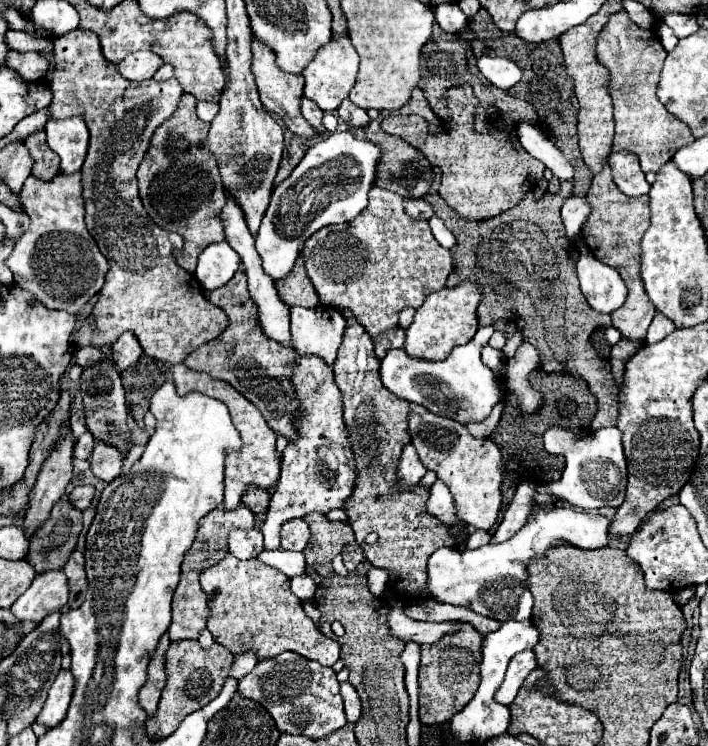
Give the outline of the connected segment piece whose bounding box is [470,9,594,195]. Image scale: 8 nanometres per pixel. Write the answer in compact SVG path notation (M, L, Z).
M480 9L472 19L470 19L470 27L478 33L478 41L472 45L472 51L476 57L480 55L490 55L490 57L508 57L510 61L514 61L524 73L522 81L516 83L514 87L508 89L510 95L528 101L538 119L540 119L540 129L548 135L548 139L570 159L570 163L574 165L574 193L578 195L586 195L588 187L592 183L592 173L590 169L584 165L580 149L578 149L578 137L576 137L576 123L578 123L578 101L574 97L574 81L568 75L566 67L564 67L564 59L562 59L562 49L558 45L558 41L546 41L542 45L526 45L522 39L518 39L518 35L514 33L502 33L494 21L490 21L490 15L486 15L484 9Z

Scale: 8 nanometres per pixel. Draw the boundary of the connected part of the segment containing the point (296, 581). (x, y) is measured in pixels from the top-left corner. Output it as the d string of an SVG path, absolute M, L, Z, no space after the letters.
M298 575L298 577L292 577L290 581L292 581L292 591L298 595L300 601L308 601L314 597L316 583L308 575Z

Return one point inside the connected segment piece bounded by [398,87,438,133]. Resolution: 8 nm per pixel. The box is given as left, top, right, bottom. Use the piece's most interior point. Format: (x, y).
(417, 104)

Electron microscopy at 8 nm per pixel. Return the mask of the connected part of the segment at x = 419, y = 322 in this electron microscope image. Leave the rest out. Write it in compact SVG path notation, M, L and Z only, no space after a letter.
M464 281L462 285L456 287L444 287L432 295L426 297L422 307L416 309L412 325L406 329L406 343L404 349L410 357L418 357L424 361L444 361L450 351L458 345L466 345L476 329L476 309L478 303L482 301L482 289L478 283Z

